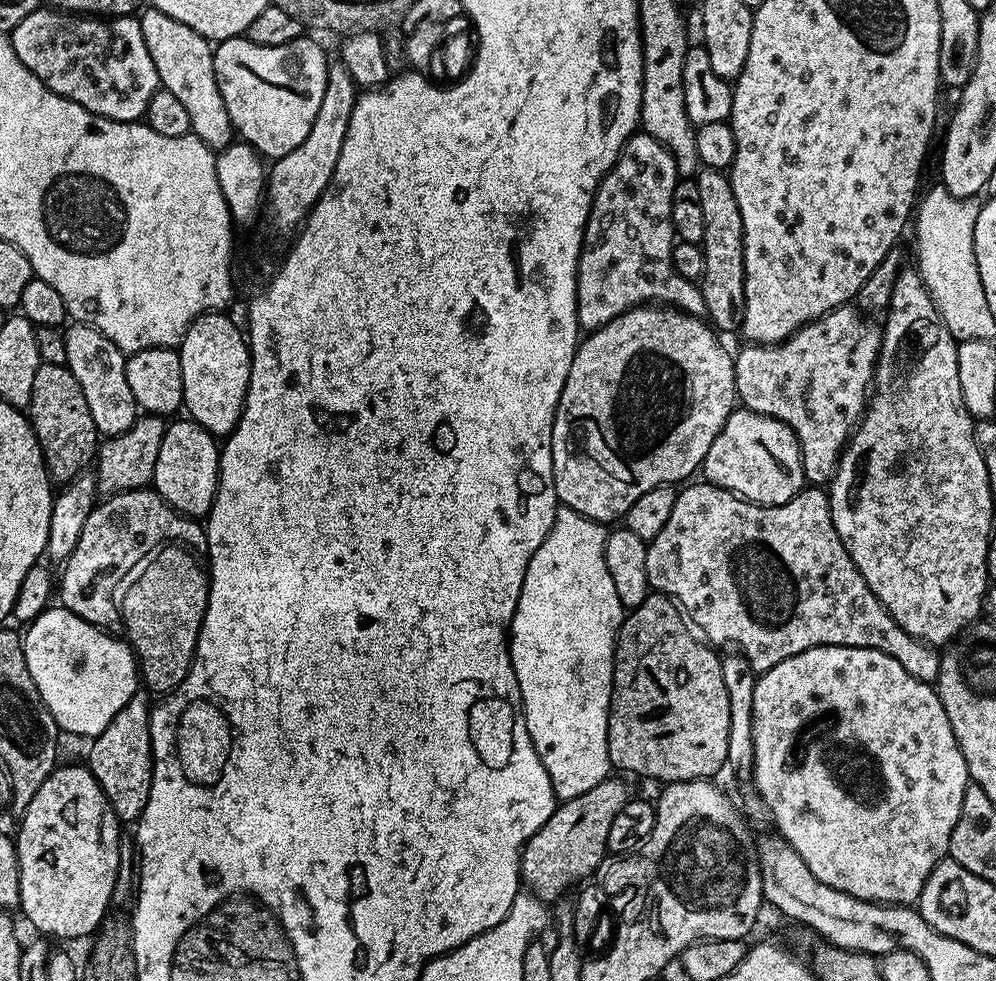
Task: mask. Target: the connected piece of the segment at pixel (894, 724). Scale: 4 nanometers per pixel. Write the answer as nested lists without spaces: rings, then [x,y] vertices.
[[[824,644],[820,648],[794,654],[794,658],[786,658],[770,670],[757,675],[752,737],[754,758],[750,780],[756,783],[755,795],[764,799],[771,823],[776,823],[775,831],[787,844],[794,846],[798,854],[802,854],[802,862],[810,866],[810,874],[814,874],[818,882],[826,882],[826,886],[834,886],[834,890],[842,890],[854,898],[872,900],[875,904],[915,905],[932,871],[948,856],[950,834],[954,834],[954,826],[962,810],[962,794],[966,794],[966,786],[970,782],[966,758],[962,758],[962,750],[954,738],[950,718],[946,718],[946,710],[935,687],[918,682],[918,678],[906,674],[902,665],[890,658],[890,654],[882,654],[882,650]]]

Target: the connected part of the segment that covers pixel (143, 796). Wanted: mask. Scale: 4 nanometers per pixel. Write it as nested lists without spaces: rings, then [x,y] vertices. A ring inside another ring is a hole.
[[[139,690],[125,699],[122,710],[110,718],[106,730],[91,741],[88,748],[86,767],[94,774],[98,786],[106,794],[117,820],[121,822],[139,821],[140,815],[146,810],[146,802],[150,798],[152,785],[152,725],[153,701],[149,693]]]

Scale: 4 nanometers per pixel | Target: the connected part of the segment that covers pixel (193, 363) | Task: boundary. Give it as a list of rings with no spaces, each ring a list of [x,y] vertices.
[[[223,311],[204,312],[186,330],[184,339],[178,345],[180,365],[182,366],[183,407],[188,408],[187,415],[201,424],[205,430],[217,438],[227,438],[236,429],[244,409],[244,399],[248,393],[252,354],[245,333]]]

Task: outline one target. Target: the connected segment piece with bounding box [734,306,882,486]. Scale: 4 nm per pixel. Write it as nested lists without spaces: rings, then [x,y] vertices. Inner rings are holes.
[[[845,306],[836,308],[833,312],[827,312],[817,320],[811,320],[804,327],[798,329],[792,336],[787,336],[781,344],[753,344],[749,343],[748,348],[744,348],[734,356],[736,365],[736,394],[739,403],[747,411],[757,412],[763,416],[769,416],[775,420],[780,420],[787,428],[791,428],[796,435],[796,441],[800,443],[800,460],[804,464],[804,478],[809,485],[824,486],[831,481],[832,476],[836,473],[836,464],[840,460],[840,454],[844,451],[845,444],[848,443],[849,436],[852,435],[865,407],[866,401],[870,395],[870,385],[872,377],[876,370],[876,360],[880,356],[880,334],[882,331],[879,323],[871,324],[869,317],[865,315],[859,307]]]

